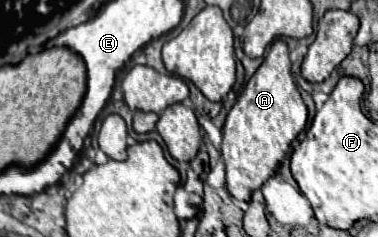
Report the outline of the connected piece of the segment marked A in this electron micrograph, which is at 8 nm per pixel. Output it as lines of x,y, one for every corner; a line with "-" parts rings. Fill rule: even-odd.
276,40
226,116
220,152
224,156
226,188
237,200
249,202
252,193
276,174
292,140
306,126
308,110
294,84
290,66
286,42

